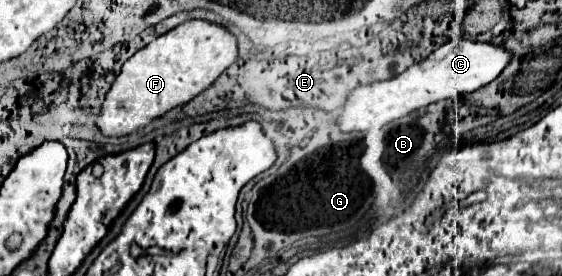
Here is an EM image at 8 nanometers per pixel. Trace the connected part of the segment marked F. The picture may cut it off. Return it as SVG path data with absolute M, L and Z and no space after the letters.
M186 20L166 34L154 38L126 60L116 76L96 126L106 136L124 136L144 128L152 118L182 106L206 90L238 58L238 38L222 24L208 20Z

